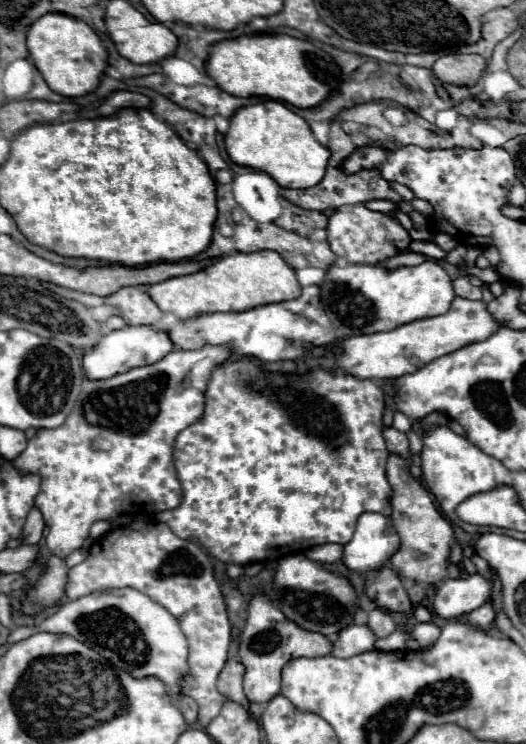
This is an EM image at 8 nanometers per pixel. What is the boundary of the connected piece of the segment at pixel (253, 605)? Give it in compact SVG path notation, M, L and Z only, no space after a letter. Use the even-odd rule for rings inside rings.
M256 596L248 606L248 618L238 646L238 658L246 666L244 694L248 696L250 702L266 704L280 694L280 670L286 662L302 656L308 658L326 656L330 652L332 652L332 642L326 636L298 628L266 596Z

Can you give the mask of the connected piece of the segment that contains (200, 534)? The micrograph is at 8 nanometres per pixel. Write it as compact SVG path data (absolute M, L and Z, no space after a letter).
M242 356L214 368L204 396L204 416L174 440L172 458L184 490L182 504L156 516L180 538L200 542L222 562L246 566L328 542L346 544L360 514L392 514L392 488L386 480L388 448L382 438L384 392L374 380L358 380L342 368L324 364L310 366L304 374L266 372Z

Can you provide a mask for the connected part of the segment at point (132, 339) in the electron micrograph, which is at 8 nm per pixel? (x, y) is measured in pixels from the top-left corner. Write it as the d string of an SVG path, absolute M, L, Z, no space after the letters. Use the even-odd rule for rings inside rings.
M124 326L120 330L110 332L104 336L98 346L84 354L84 372L88 378L110 378L122 372L128 372L136 366L148 366L162 360L166 354L174 350L170 334L164 330L156 330L154 326Z

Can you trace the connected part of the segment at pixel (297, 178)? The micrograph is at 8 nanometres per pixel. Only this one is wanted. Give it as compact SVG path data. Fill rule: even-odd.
M278 100L238 108L230 118L224 144L232 162L270 174L282 188L310 188L318 184L330 158L328 148L312 136L308 122Z

